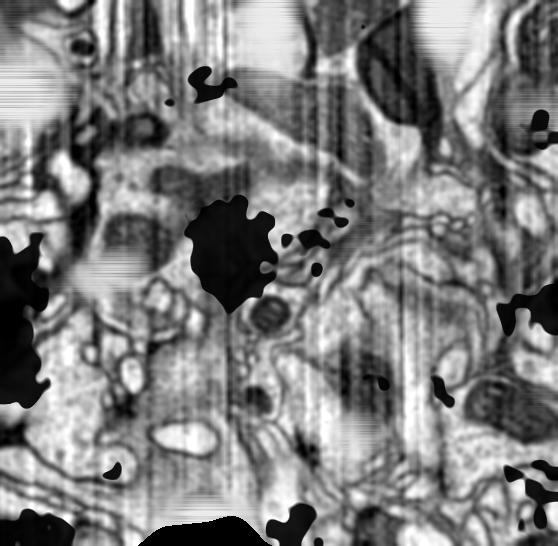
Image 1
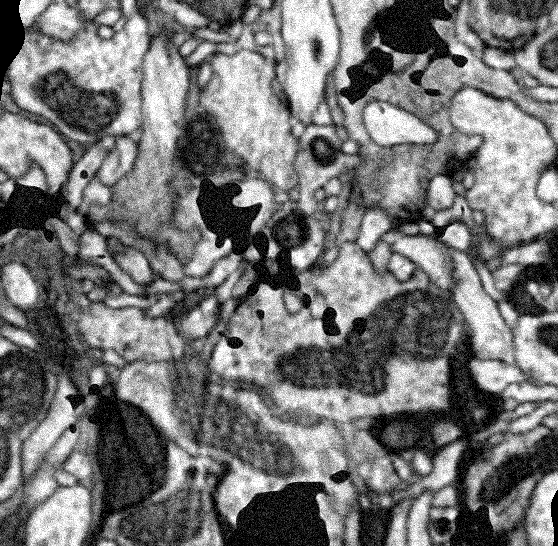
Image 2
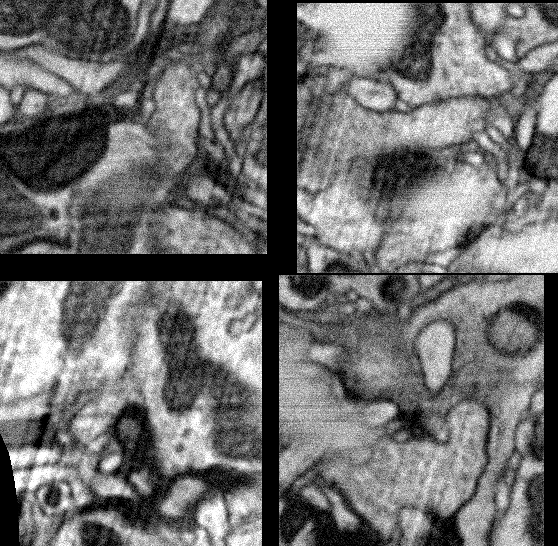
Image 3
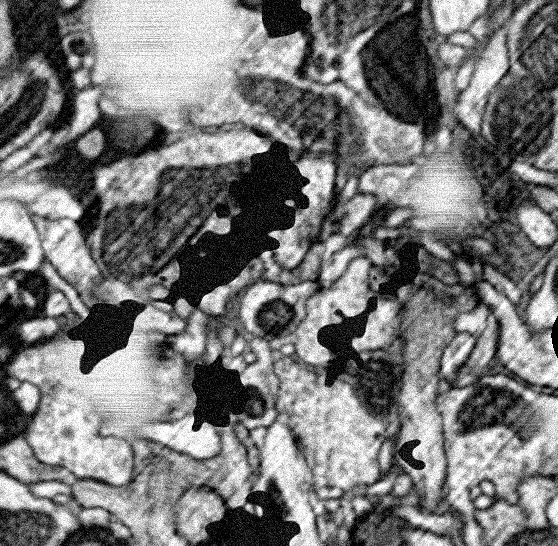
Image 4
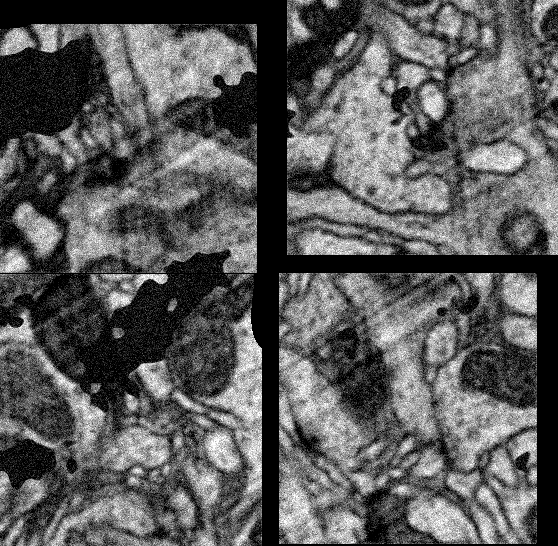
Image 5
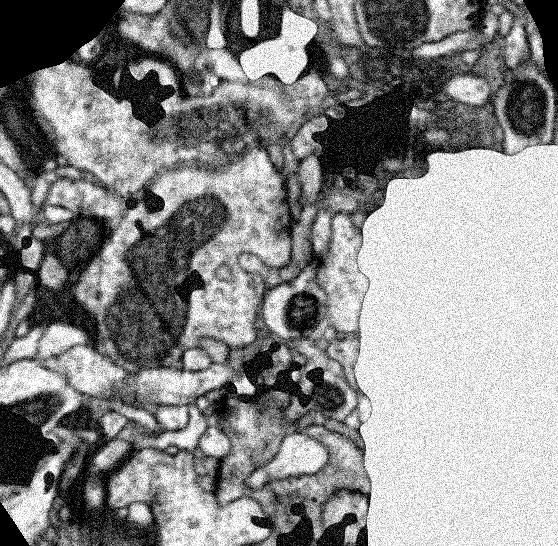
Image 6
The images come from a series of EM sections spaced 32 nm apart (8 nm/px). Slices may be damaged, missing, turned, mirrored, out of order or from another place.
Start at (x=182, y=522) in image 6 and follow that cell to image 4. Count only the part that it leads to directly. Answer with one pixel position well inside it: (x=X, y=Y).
(x=64, y=432)

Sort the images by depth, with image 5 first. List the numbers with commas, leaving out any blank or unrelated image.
5, 1, 3, 2, 4, 6

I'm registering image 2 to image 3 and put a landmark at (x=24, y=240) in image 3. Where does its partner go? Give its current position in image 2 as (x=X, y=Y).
(x=210, y=506)

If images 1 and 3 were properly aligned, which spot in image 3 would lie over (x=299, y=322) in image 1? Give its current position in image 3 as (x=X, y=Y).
(x=344, y=251)

